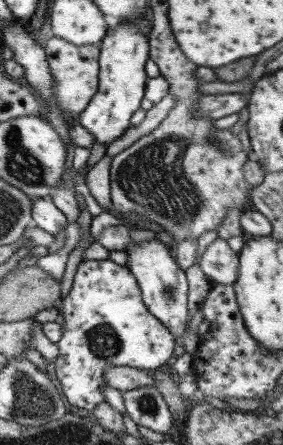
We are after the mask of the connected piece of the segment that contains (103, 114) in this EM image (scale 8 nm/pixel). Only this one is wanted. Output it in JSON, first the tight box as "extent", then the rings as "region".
{"extent":[77,20,152,143],"region":[[[152,20],[123,21],[100,40],[99,84],[98,91],[90,100],[83,113],[77,116],[77,122],[90,130],[96,142],[105,143],[119,138],[131,126],[131,116],[141,108],[145,87],[148,81],[145,62],[150,58],[148,33]]]}

